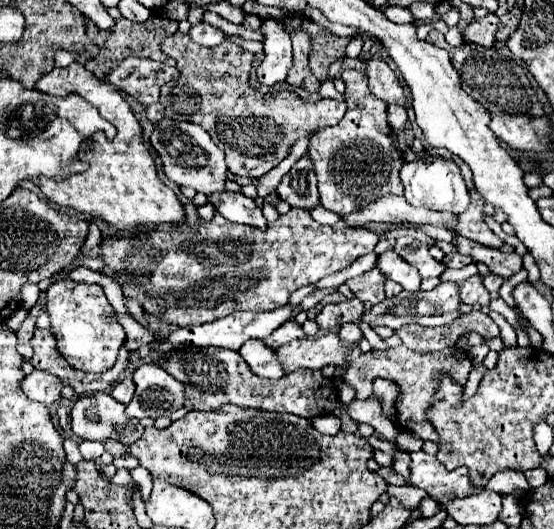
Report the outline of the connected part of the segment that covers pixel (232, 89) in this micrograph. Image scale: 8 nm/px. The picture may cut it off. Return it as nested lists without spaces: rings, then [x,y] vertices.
[[[174,33],[166,37],[162,51],[172,59],[176,59],[176,69],[180,73],[176,79],[168,81],[168,85],[164,85],[162,89],[160,103],[164,105],[164,115],[168,119],[190,121],[204,127],[210,133],[212,141],[224,151],[228,169],[234,175],[260,179],[288,155],[296,139],[300,139],[302,135],[308,135],[314,129],[322,129],[324,125],[336,125],[344,117],[344,111],[346,111],[344,101],[336,101],[336,99],[302,101],[292,91],[278,91],[270,95],[262,95],[254,91],[252,87],[248,87],[248,67],[252,67],[252,53],[240,49],[230,41],[224,41],[218,47],[202,47],[202,45],[196,45],[188,35]]]

